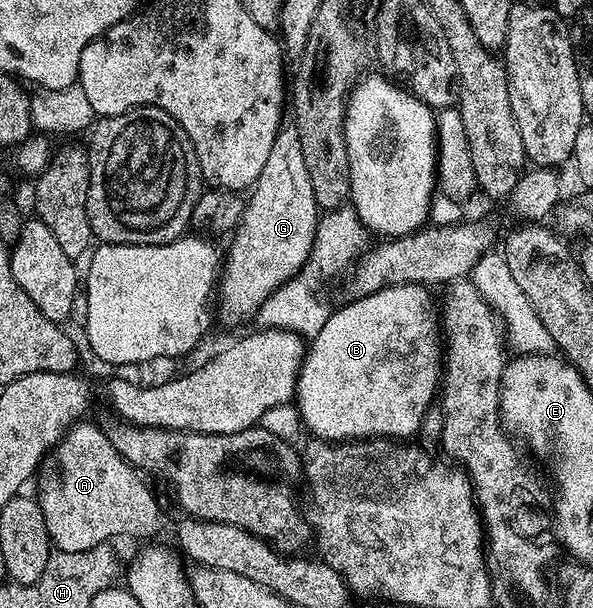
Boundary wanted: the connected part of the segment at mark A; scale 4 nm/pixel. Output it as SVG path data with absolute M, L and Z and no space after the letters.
M77 422L65 431L58 445L60 476L50 477L38 493L53 549L85 552L101 547L111 536L133 536L136 540L144 540L140 542L159 537L156 535L164 520L160 517L160 504L155 494L144 485L145 477L114 450L99 423L88 423Z

